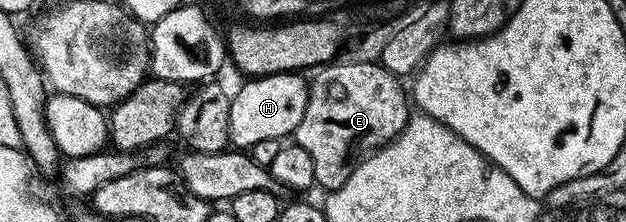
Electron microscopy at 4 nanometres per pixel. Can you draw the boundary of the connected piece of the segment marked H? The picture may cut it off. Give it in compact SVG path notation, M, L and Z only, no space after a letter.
M300 73L266 74L254 77L238 94L232 95L229 103L231 124L229 140L234 147L252 148L259 140L285 140L287 136L296 135L299 120L303 120L303 112L307 112L310 83L305 82Z

